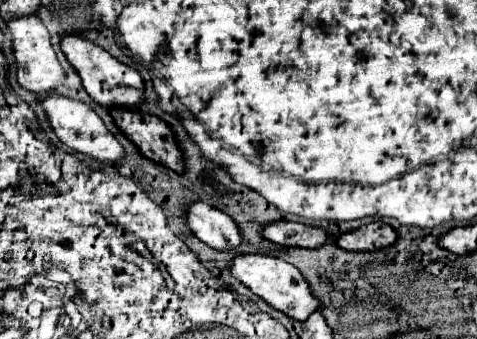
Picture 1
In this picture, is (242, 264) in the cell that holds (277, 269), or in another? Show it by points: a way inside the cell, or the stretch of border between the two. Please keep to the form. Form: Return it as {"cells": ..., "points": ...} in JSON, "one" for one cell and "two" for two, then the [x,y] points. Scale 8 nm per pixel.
{"cells":"one","points":[[260,270]]}

